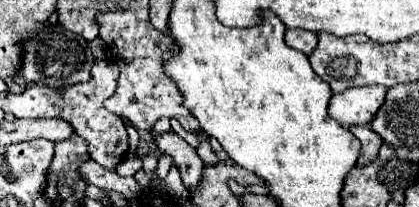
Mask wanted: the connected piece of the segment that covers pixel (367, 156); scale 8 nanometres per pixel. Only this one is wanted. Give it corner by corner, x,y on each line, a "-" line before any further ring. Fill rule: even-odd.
352,125
350,127
350,133
362,143
358,165
372,163
376,159
376,155
378,155
378,149
382,145
382,139
368,125

